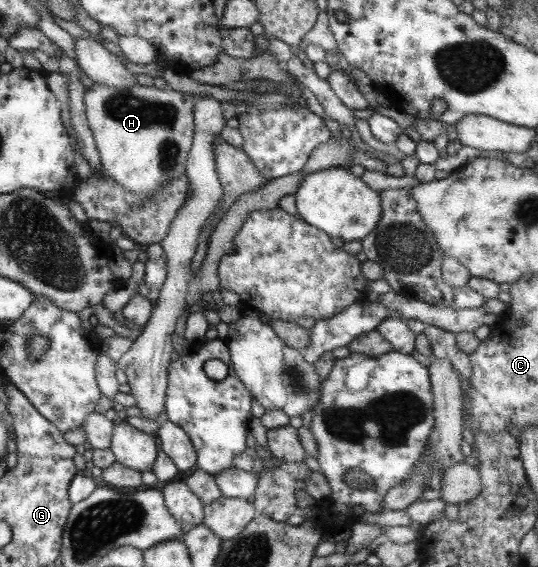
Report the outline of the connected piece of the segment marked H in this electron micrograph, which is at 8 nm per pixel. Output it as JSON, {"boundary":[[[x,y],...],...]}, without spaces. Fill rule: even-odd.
{"boundary":[[[93,82],[84,90],[83,103],[101,170],[125,190],[150,201],[157,188],[185,173],[193,139],[191,107],[195,99],[205,97],[207,94],[160,90],[136,82],[122,88]]]}

